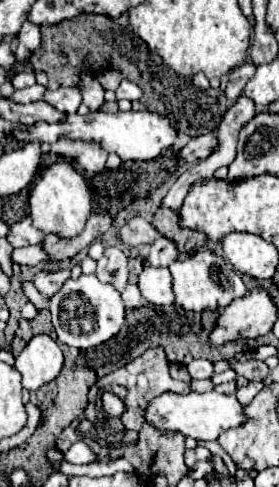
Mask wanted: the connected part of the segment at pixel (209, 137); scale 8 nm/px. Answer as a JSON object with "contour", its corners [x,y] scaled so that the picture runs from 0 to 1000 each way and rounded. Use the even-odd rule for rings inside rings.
{"contour":[[[742,273],[742,277],[720,277],[720,281],[692,281],[649,310],[642,310],[642,322],[670,335],[699,335],[699,331],[720,331],[720,326],[742,326],[763,310],[771,310],[771,298],[778,298],[778,281],[771,273]]]}

